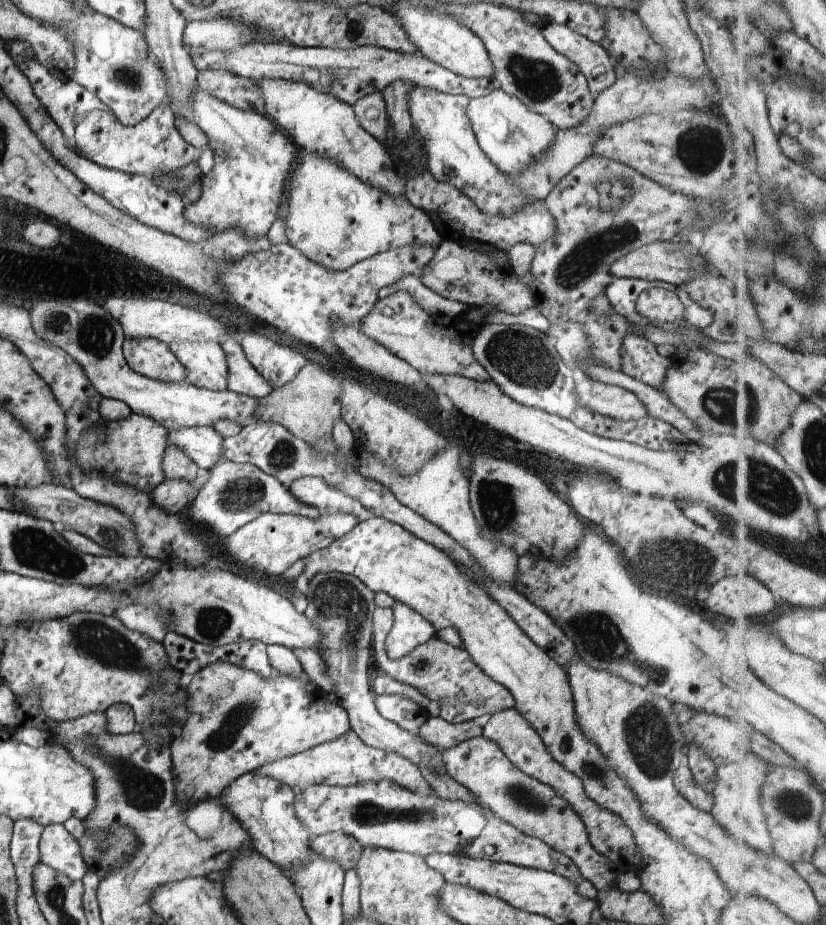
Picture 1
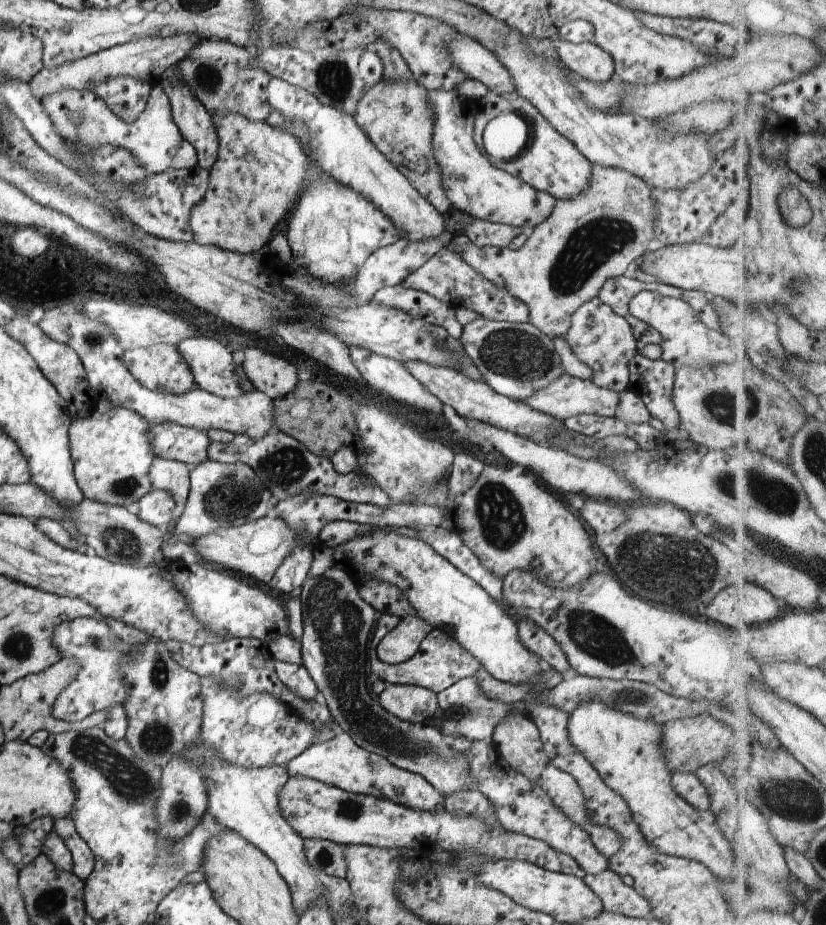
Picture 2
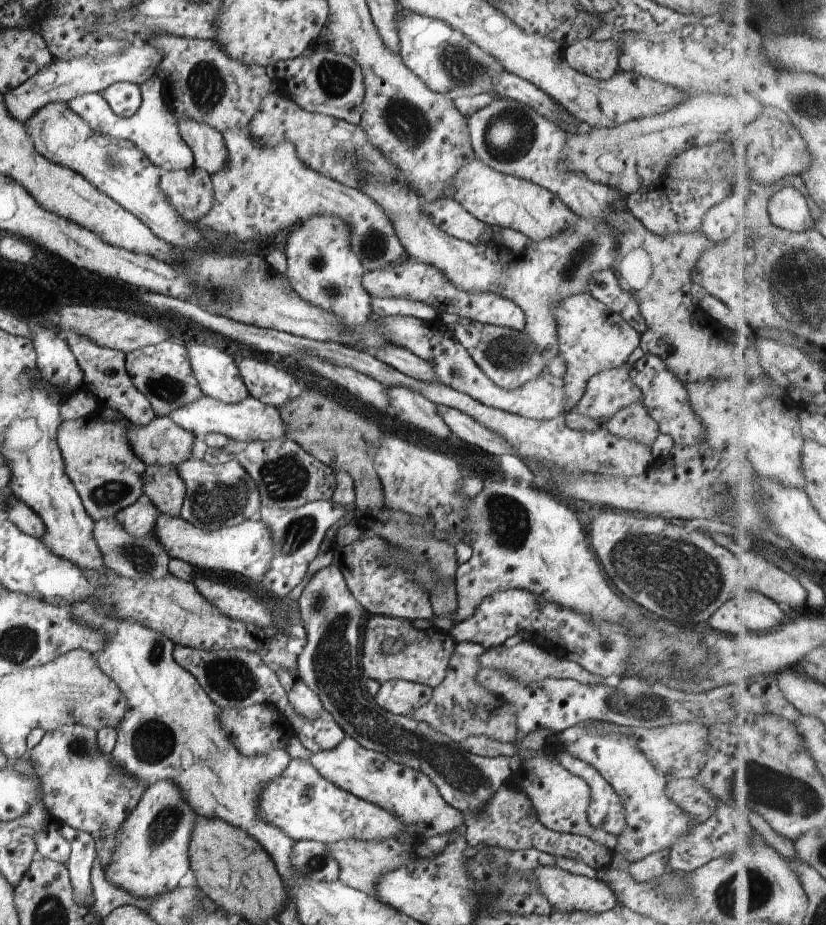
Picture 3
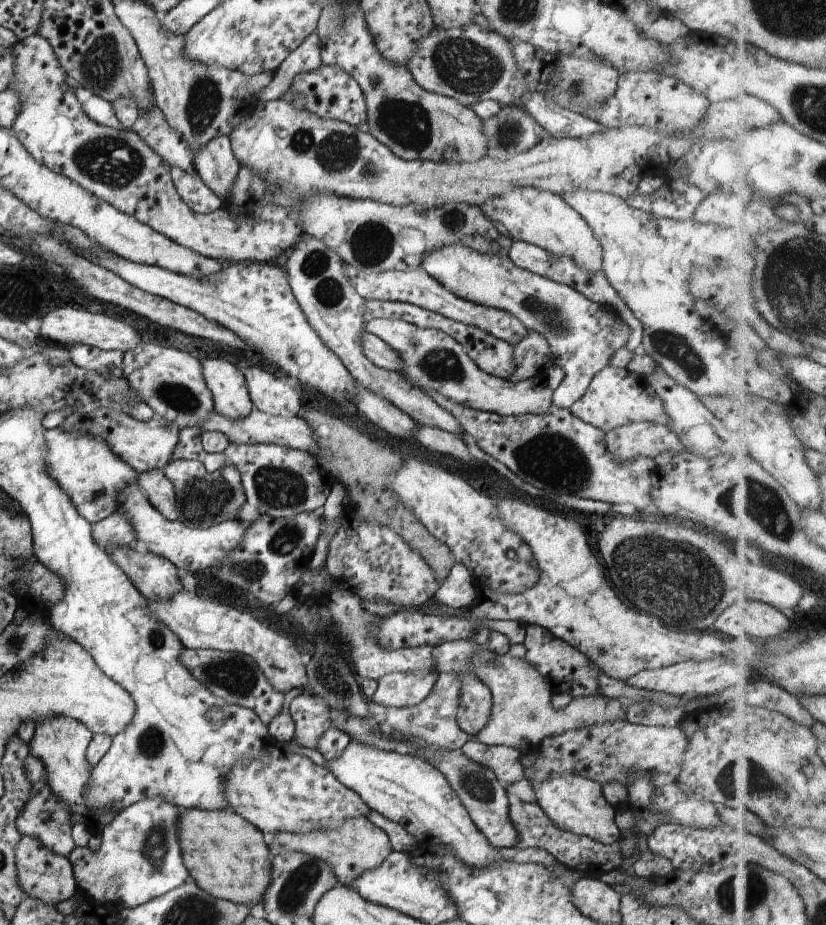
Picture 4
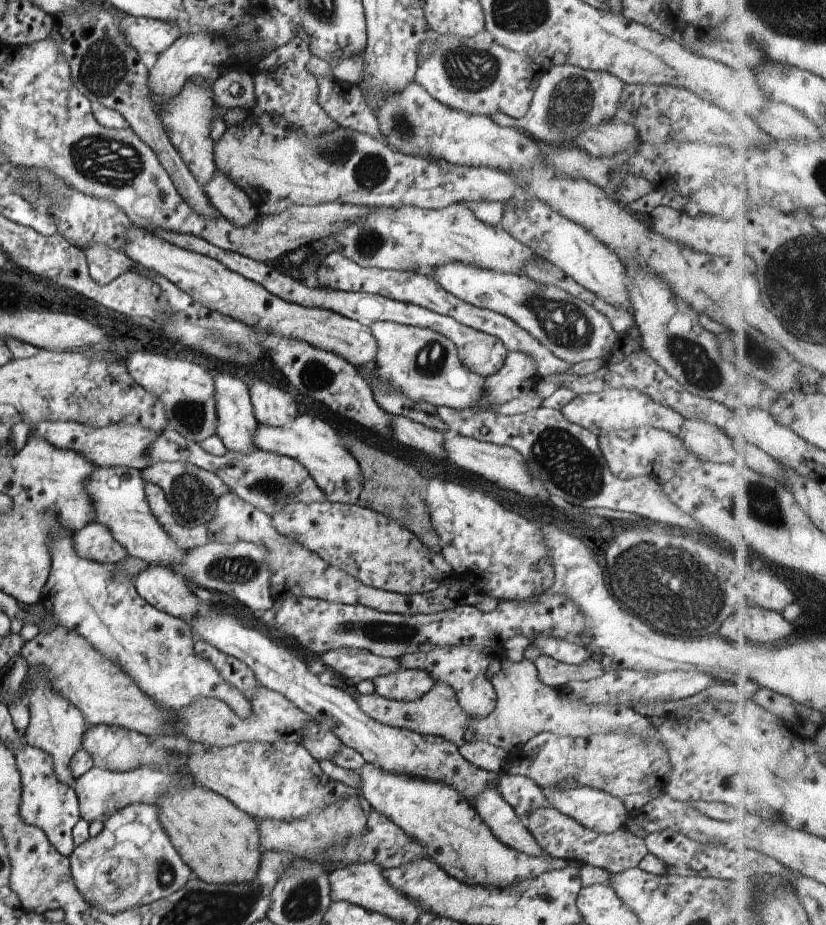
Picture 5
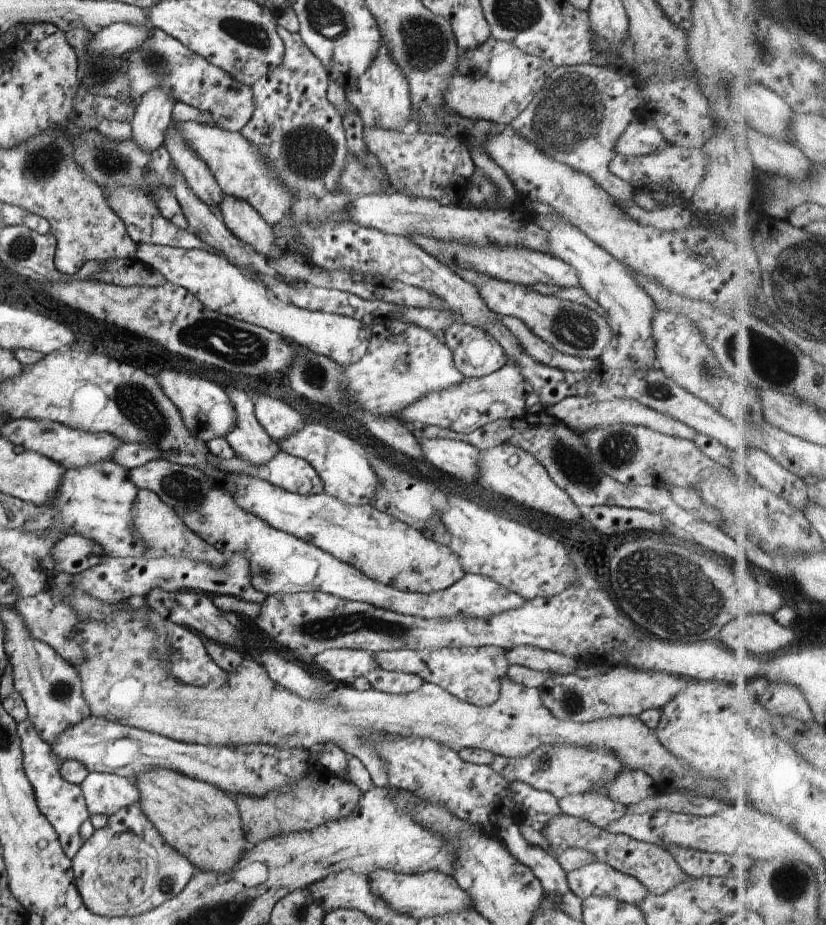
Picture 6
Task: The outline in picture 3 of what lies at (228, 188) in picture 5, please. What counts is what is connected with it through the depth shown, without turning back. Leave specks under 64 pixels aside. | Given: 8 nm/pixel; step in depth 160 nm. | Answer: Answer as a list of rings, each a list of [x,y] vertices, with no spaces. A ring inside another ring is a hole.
[[[179,116],[176,119],[179,137],[191,150],[193,165],[207,174],[215,174],[225,164],[225,144],[215,128]]]

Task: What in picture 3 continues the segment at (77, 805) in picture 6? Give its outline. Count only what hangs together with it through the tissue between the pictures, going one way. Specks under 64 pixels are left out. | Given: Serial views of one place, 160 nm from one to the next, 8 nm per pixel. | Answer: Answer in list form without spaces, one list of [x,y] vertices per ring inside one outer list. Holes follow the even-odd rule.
[[[49,815],[47,820],[41,824],[41,830],[33,834],[33,841],[37,856],[65,865],[70,856],[70,848],[65,838],[59,834],[61,824]]]

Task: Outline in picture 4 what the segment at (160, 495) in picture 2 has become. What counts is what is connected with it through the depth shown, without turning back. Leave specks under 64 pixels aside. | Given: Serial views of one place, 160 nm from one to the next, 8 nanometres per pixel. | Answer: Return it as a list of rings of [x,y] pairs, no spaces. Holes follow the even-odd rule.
[[[118,511],[94,523],[91,535],[101,549],[107,544],[119,544],[119,546],[123,544],[133,549],[137,542],[131,524]]]

